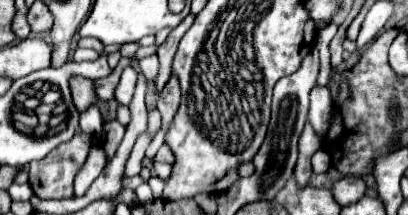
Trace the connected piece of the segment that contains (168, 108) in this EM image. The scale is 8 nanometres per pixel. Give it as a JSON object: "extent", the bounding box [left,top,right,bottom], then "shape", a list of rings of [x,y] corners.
{"extent":[158,77,180,127],"shape":[[[170,77],[166,83],[160,99],[158,99],[158,111],[162,115],[162,127],[168,125],[168,121],[176,115],[176,109],[180,105],[180,87],[178,87],[178,77]]]}

